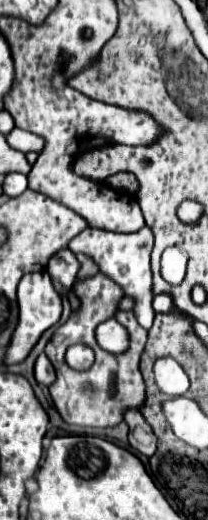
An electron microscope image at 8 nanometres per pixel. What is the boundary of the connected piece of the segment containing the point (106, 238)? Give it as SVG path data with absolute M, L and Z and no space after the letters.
M86 227L86 231L82 231L78 237L74 237L68 243L70 251L74 253L86 253L90 255L98 265L100 271L106 273L110 279L114 279L128 297L136 299L136 319L144 329L152 327L154 321L154 309L152 309L152 271L150 271L150 253L154 247L154 235L148 227L142 227L140 231L134 233L108 233L102 229L90 229Z

